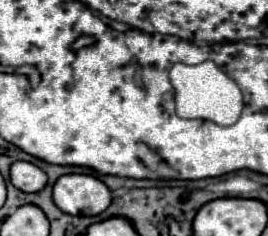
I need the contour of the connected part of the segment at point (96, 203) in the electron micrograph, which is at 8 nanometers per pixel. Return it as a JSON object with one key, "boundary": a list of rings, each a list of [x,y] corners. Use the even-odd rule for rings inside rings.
{"boundary":[[[72,173],[54,183],[54,203],[68,215],[98,215],[110,201],[110,189],[94,175]]]}

